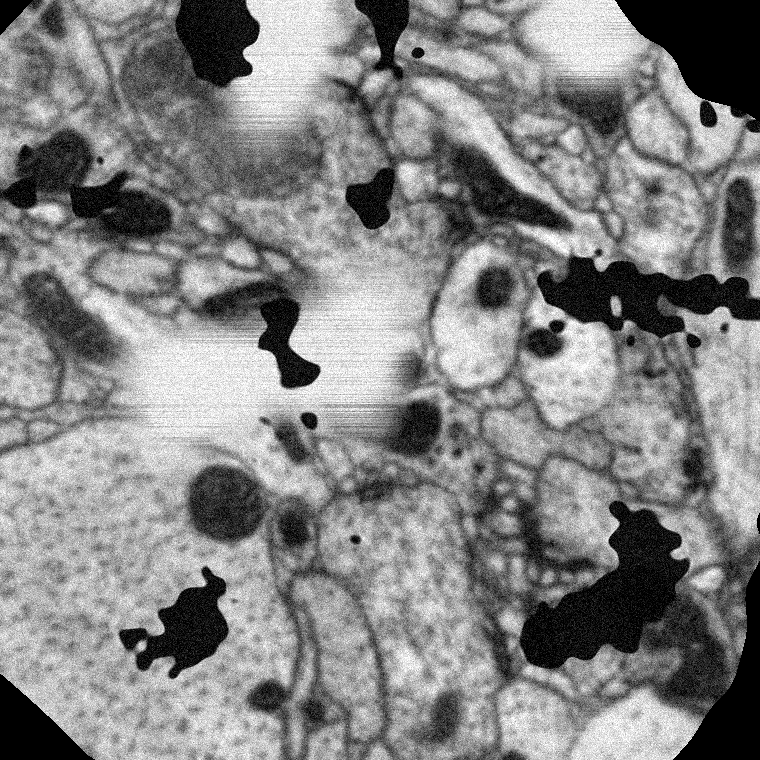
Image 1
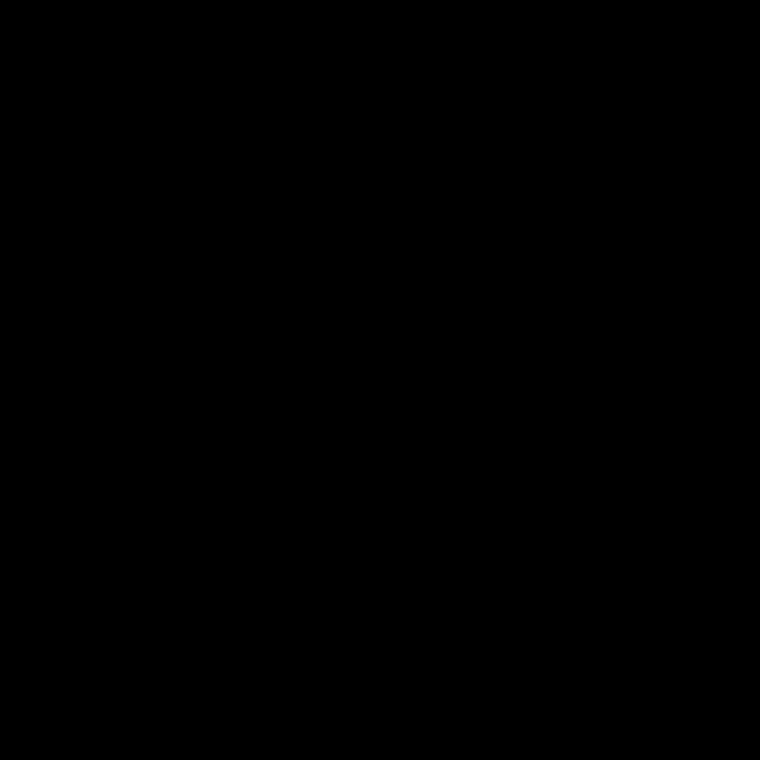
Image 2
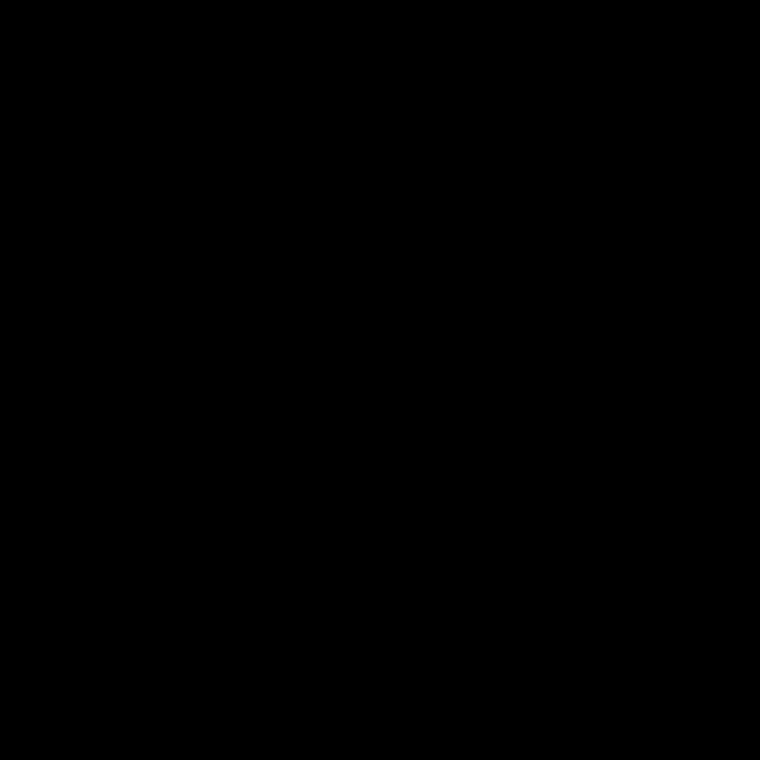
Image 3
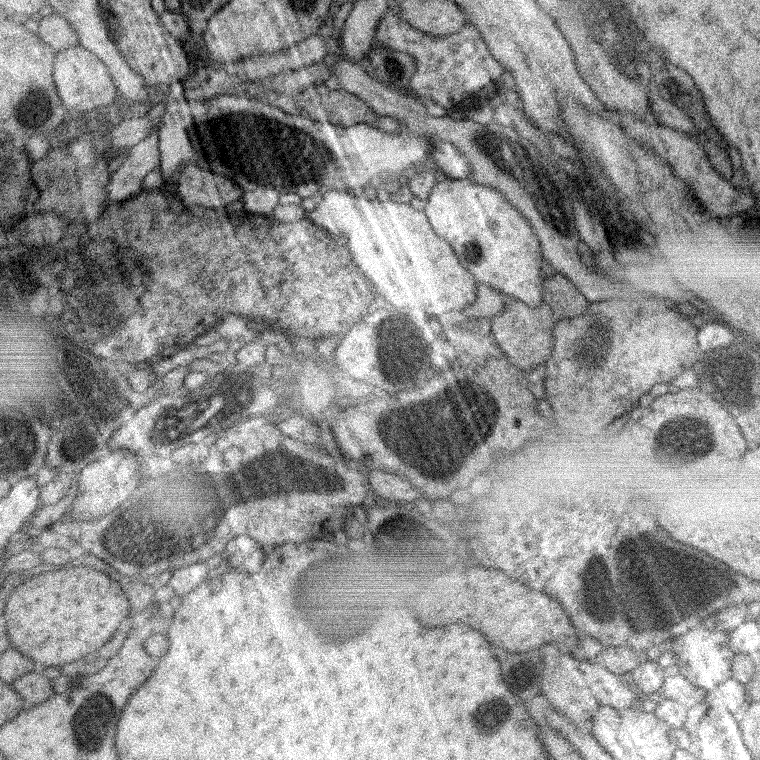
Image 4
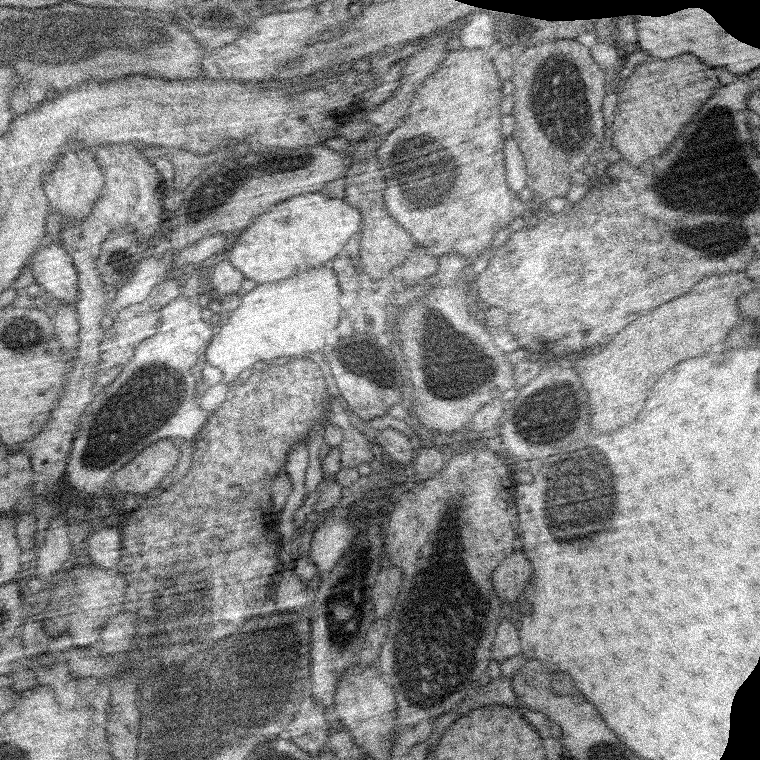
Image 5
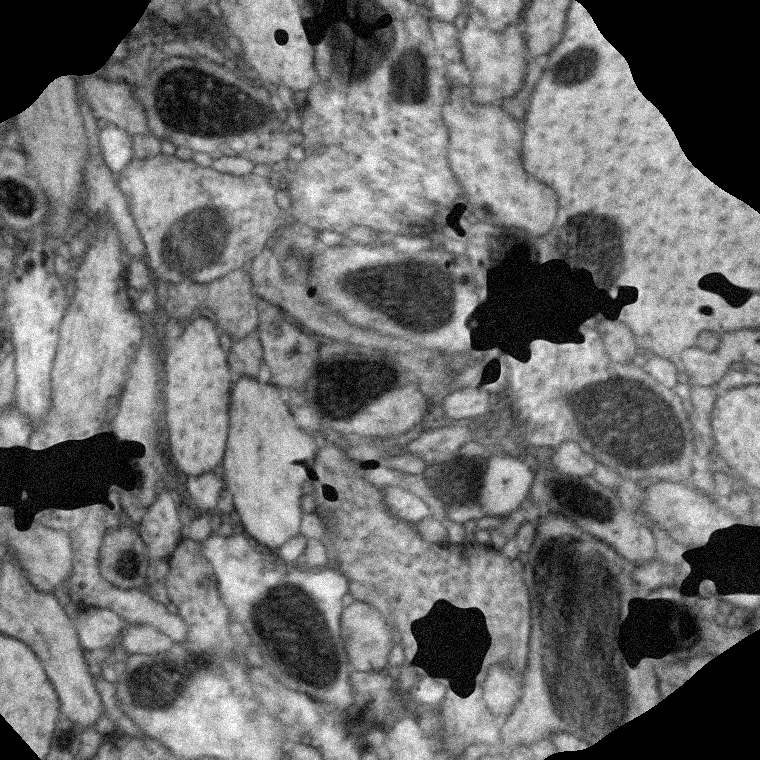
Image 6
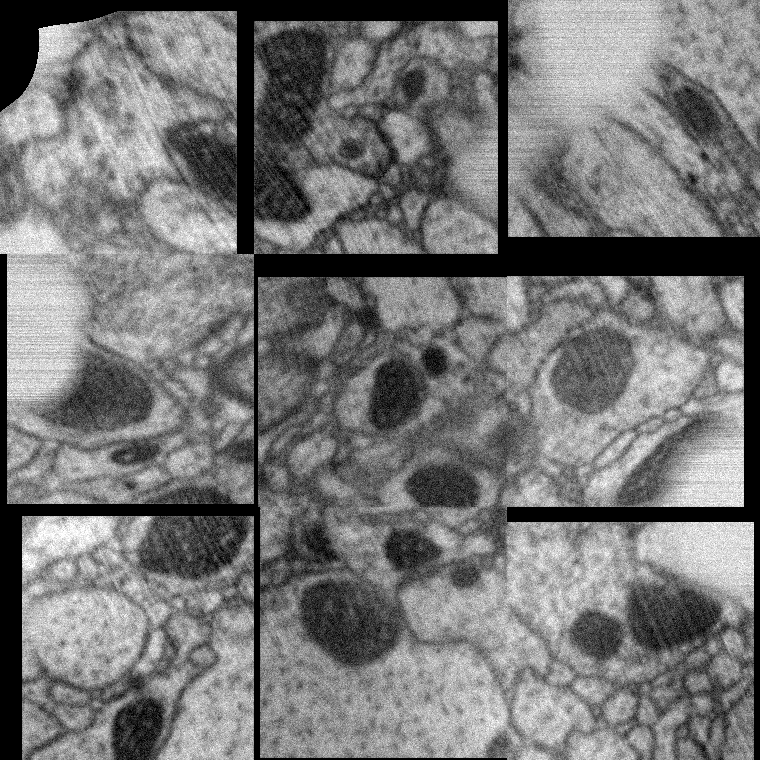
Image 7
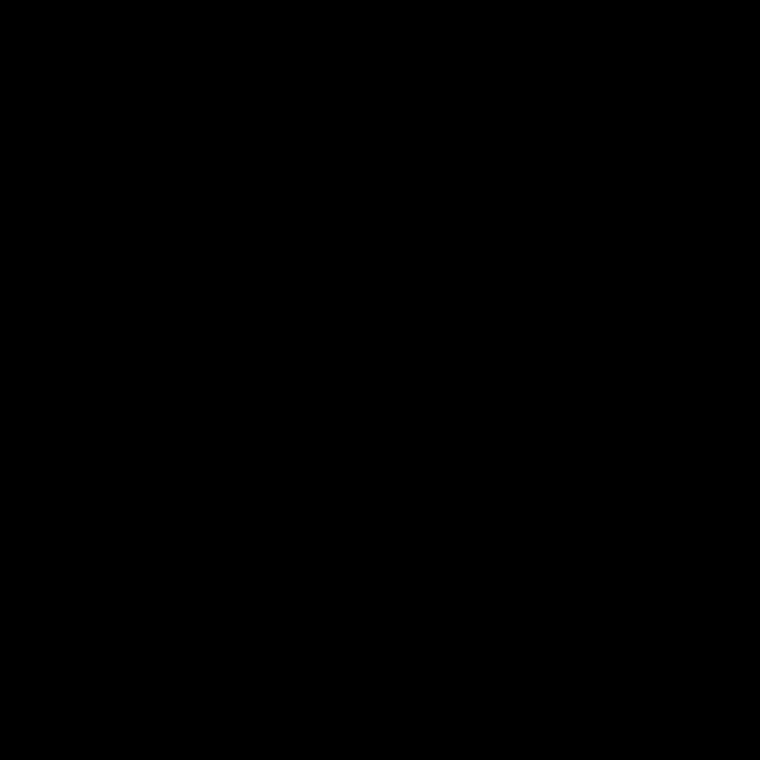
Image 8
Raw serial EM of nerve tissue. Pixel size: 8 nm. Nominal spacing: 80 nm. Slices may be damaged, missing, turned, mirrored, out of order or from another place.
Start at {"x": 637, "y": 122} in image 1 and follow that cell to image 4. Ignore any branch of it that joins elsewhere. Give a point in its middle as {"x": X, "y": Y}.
{"x": 429, "y": 9}

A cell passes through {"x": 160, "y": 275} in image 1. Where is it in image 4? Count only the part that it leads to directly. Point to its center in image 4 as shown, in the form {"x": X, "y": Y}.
{"x": 108, "y": 484}

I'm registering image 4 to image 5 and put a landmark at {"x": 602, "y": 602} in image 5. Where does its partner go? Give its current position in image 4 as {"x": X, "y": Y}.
{"x": 254, "y": 659}

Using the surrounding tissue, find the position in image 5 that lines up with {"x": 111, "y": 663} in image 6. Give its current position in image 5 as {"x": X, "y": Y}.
{"x": 30, "y": 298}

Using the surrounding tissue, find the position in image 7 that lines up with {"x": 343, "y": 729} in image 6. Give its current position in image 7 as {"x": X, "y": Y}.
{"x": 111, "y": 83}

